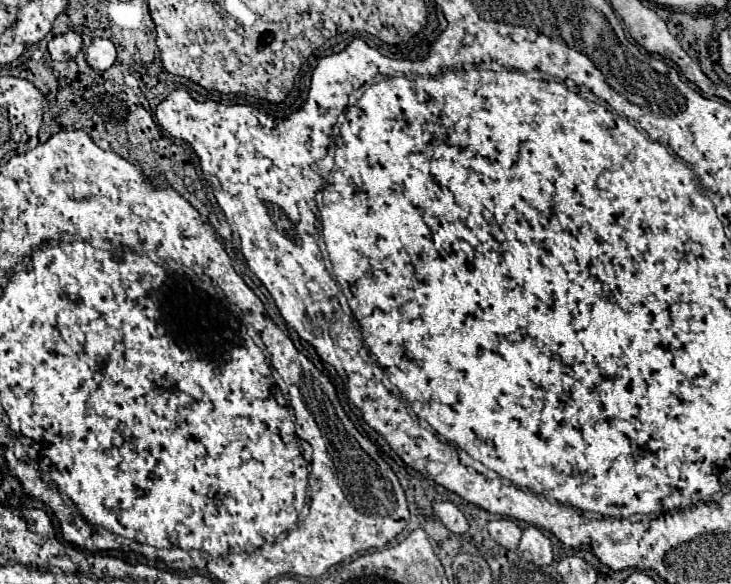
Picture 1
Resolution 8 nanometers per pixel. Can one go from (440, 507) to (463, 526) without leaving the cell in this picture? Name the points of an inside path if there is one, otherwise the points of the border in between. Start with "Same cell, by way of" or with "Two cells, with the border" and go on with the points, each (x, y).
Same cell, by way of (460, 517)

